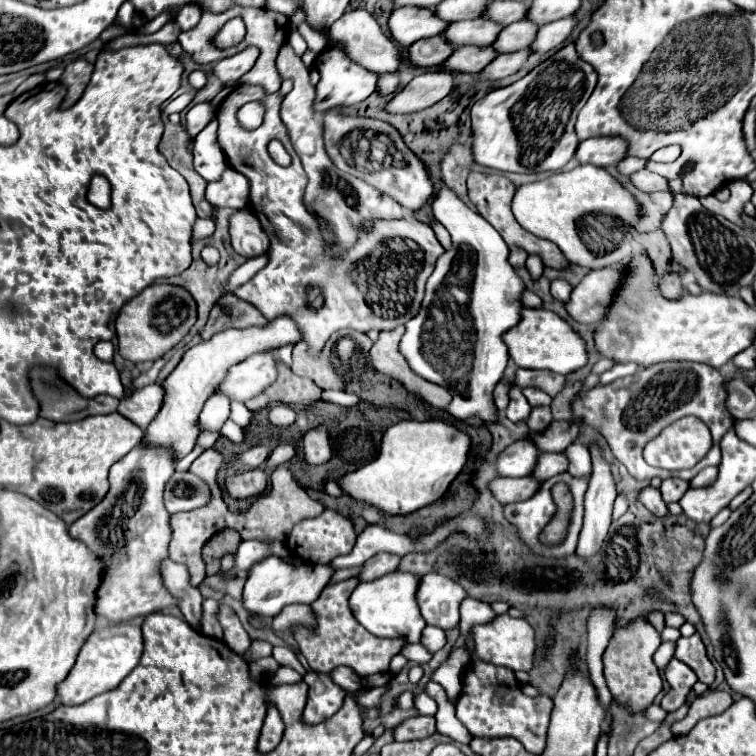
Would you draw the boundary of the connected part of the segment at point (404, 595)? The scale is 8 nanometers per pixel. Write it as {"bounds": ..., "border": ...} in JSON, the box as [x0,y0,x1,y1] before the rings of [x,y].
{"bounds":[349,573,426,643],"border":[[[388,573],[380,579],[360,583],[349,598],[349,607],[354,619],[376,637],[400,637],[408,643],[418,643],[420,633],[426,627],[418,607],[416,607],[416,587],[418,575],[414,573]]]}

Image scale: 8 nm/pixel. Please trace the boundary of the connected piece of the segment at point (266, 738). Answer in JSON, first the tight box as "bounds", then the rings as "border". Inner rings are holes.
{"bounds":[262,703,284,747],"border":[[[268,703],[268,711],[266,711],[266,719],[264,719],[264,729],[262,729],[262,741],[266,745],[272,743],[272,747],[274,747],[274,745],[278,745],[278,741],[282,737],[282,731],[284,731],[284,723],[280,719],[280,713],[278,713],[278,709],[272,703]]]}

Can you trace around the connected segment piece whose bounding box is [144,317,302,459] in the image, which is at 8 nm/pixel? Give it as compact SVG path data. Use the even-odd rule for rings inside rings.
M280 317L280 319L270 321L266 327L224 329L224 331L216 333L212 339L190 347L184 353L178 367L160 383L162 389L164 389L164 401L162 401L162 407L160 407L158 415L148 425L144 443L172 447L176 451L176 459L184 457L186 453L190 453L194 449L196 437L200 435L200 431L196 431L196 419L202 411L202 405L214 393L216 385L226 375L228 367L244 361L246 357L250 357L254 353L268 351L268 349L278 349L286 343L298 343L300 339L302 337L298 333L298 327L288 317Z

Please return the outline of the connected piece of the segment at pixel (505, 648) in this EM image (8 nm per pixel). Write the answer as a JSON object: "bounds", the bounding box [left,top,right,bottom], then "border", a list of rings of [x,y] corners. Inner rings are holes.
{"bounds":[470,615,536,671],"border":[[[498,615],[490,623],[472,625],[470,633],[472,633],[474,651],[476,651],[474,655],[480,661],[500,665],[500,667],[508,667],[512,671],[528,671],[530,669],[532,655],[534,655],[534,649],[536,649],[536,641],[534,641],[532,627],[524,619],[514,619],[510,615]]]}

